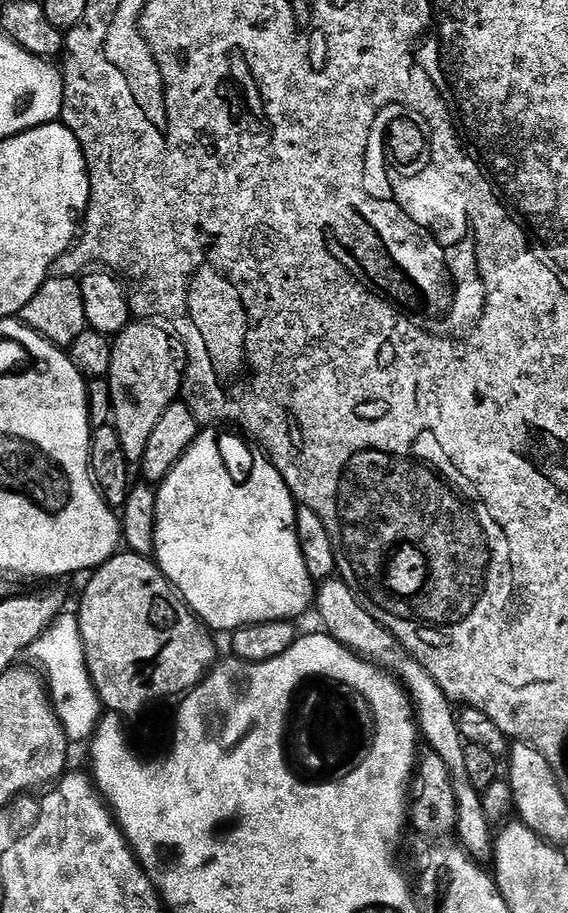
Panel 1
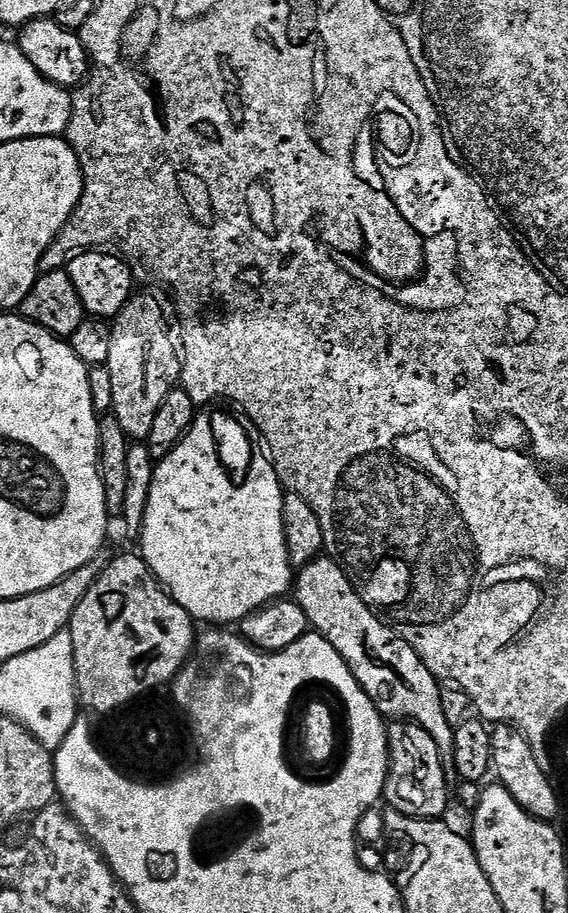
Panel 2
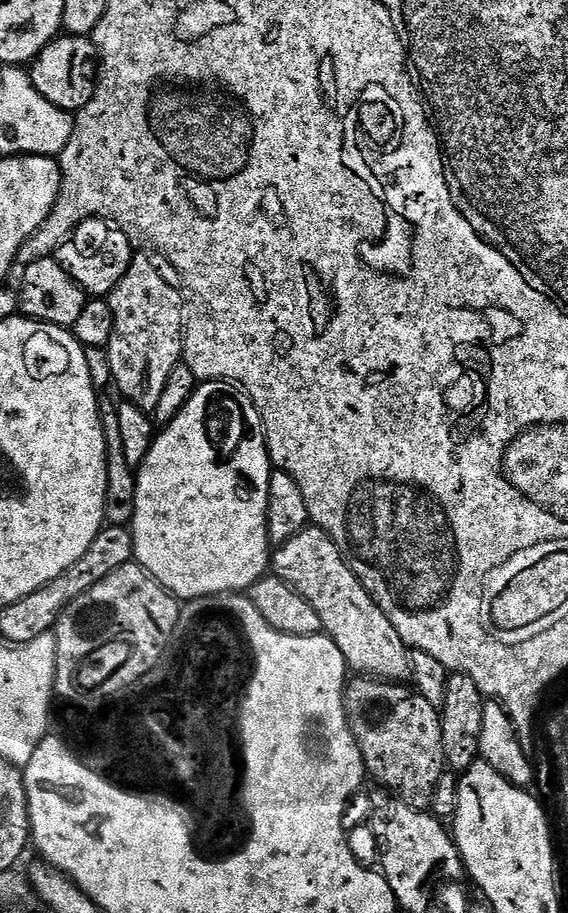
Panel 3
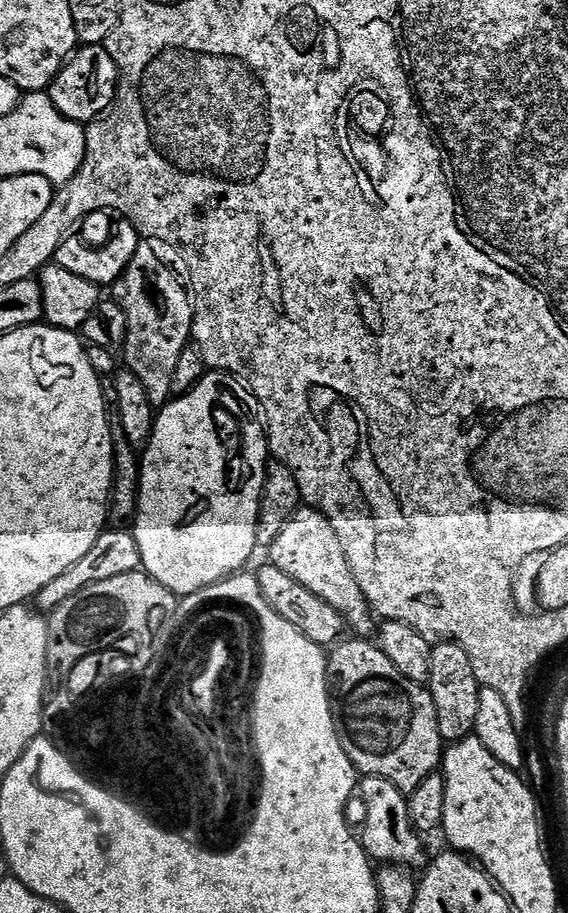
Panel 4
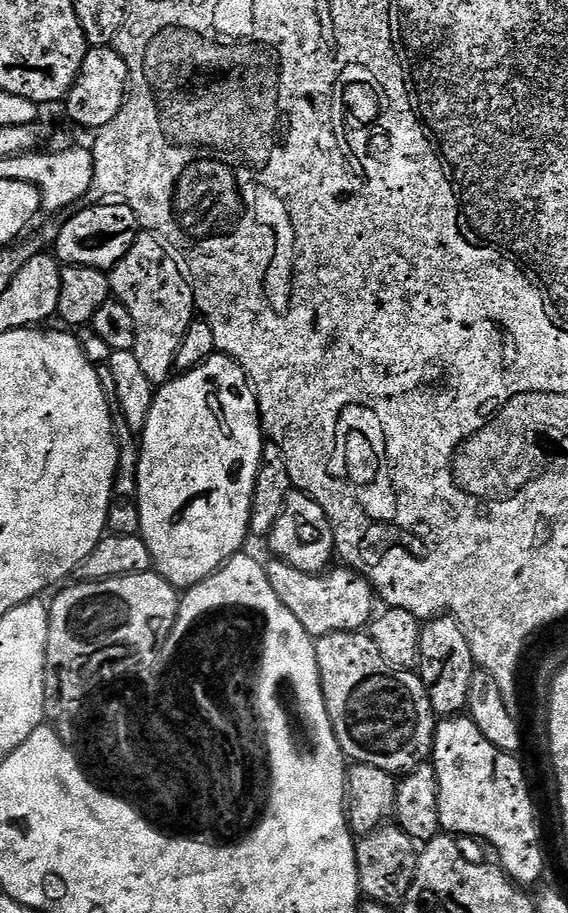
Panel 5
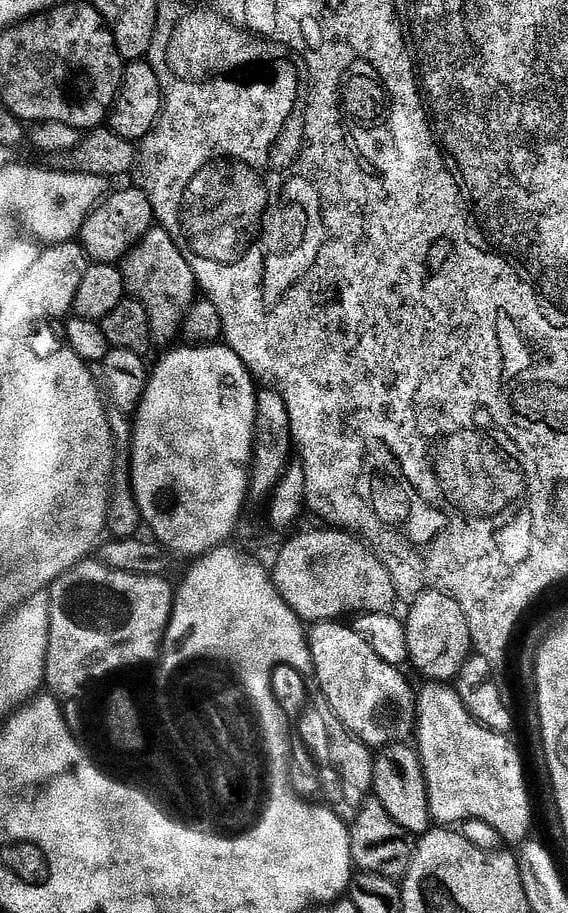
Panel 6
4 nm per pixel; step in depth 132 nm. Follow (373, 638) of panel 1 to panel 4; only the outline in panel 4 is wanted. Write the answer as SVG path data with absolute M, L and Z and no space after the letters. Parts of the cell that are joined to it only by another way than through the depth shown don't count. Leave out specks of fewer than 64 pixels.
M301 506L292 515L290 522L286 522L286 526L282 526L278 538L274 538L272 545L267 548L266 556L271 564L278 566L278 570L290 574L290 578L294 578L294 582L306 586L306 590L310 590L310 594L318 594L318 598L322 598L322 602L329 604L342 617L345 625L351 631L352 628L356 631L353 633L357 637L368 638L373 635L372 606L362 594L362 590L350 570L346 550L342 550L342 542L334 530L334 526L330 526L330 518L326 518L316 508Z

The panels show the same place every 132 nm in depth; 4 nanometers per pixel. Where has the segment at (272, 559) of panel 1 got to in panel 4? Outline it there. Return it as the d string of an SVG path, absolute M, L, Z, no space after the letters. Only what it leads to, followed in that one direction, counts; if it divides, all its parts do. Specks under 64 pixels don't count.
M212 370L185 396L169 400L155 413L152 437L140 461L140 501L134 535L143 571L178 598L191 598L212 584L237 575L252 551L257 551L256 523L270 453L266 424L253 407L255 404L256 395L243 380Z

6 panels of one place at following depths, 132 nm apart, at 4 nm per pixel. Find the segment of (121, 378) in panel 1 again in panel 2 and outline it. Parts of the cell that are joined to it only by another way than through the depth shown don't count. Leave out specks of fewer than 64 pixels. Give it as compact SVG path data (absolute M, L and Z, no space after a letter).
M133 295L110 324L110 354L107 368L114 402L110 413L118 426L128 435L129 441L147 441L150 426L154 426L154 414L158 406L177 387L182 367L178 348L172 345L172 336L164 325L164 312L152 296Z

